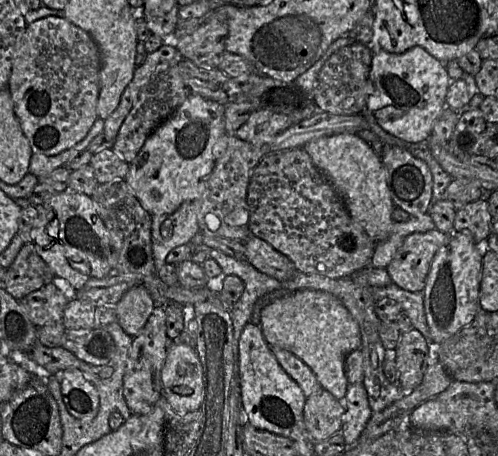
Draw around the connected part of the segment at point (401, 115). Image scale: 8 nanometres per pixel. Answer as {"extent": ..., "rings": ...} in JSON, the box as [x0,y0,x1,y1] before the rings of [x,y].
{"extent":[365,46,451,143],"rings":[[[415,46],[402,54],[380,50],[373,54],[369,79],[371,94],[365,110],[375,118],[387,133],[408,143],[429,139],[433,125],[446,107],[446,94],[451,83],[445,64],[425,49]]]}

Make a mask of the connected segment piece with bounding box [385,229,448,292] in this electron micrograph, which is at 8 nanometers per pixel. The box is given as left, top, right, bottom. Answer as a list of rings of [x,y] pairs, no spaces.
[[[437,229],[408,235],[385,268],[393,283],[410,292],[423,292],[431,263],[448,235]]]

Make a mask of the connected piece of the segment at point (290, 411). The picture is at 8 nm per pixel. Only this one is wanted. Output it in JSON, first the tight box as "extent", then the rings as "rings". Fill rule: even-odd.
{"extent":[238,321,307,440],"rings":[[[249,321],[238,342],[241,405],[255,428],[300,440],[307,438],[303,420],[306,397],[300,386],[285,372],[265,340],[260,325]]]}

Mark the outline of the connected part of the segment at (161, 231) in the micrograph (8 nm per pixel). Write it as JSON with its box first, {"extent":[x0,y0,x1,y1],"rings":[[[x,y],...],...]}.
{"extent":[152,199,199,270],"rings":[[[199,199],[186,201],[173,213],[152,215],[152,250],[158,270],[166,264],[168,253],[175,247],[187,244],[199,232]]]}

